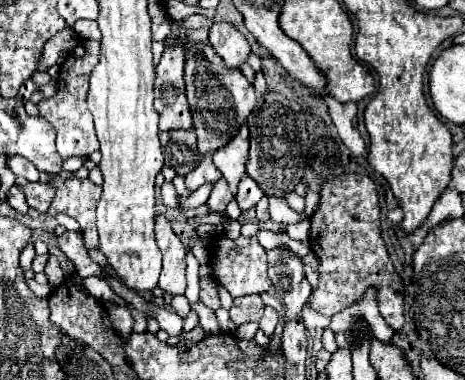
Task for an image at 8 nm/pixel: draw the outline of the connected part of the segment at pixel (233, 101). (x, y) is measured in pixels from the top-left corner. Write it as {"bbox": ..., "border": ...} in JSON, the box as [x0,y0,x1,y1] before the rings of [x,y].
{"bbox":[186,44,258,156],"border":[[[186,44],[186,50],[186,96],[194,118],[194,130],[198,134],[198,152],[204,156],[220,150],[234,138],[234,134],[238,134],[240,126],[254,110],[258,96],[244,74],[226,68],[210,44]]]}

